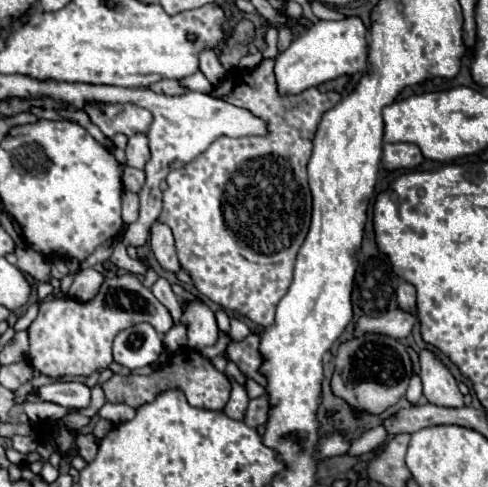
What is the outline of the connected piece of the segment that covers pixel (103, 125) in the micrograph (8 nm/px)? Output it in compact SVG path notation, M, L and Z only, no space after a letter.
M86 103L82 109L90 121L104 131L106 137L114 137L116 133L134 135L146 133L152 123L152 113L134 105L134 103Z

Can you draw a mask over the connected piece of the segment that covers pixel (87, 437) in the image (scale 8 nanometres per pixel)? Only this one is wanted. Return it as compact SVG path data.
M78 433L76 435L76 455L82 457L86 463L92 463L98 453L98 441L94 433Z

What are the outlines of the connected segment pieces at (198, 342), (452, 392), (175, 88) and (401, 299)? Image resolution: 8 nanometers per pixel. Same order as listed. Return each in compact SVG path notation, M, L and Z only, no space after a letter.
M184 299L184 313L180 323L188 329L188 347L200 351L208 345L214 345L218 339L218 325L214 311L204 301Z
M428 349L418 353L420 361L420 377L424 385L424 397L442 407L462 407L462 393L452 371Z
M162 79L158 83L152 83L150 89L158 91L162 95L182 95L184 93L184 89L178 85L178 81L172 81L172 79Z
M402 281L402 283L398 285L398 289L396 289L396 295L398 295L398 305L400 305L402 309L412 311L412 313L416 311L416 289L414 289L414 285Z

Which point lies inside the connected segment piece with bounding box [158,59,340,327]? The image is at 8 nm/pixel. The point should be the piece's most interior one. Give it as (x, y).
(239, 212)

